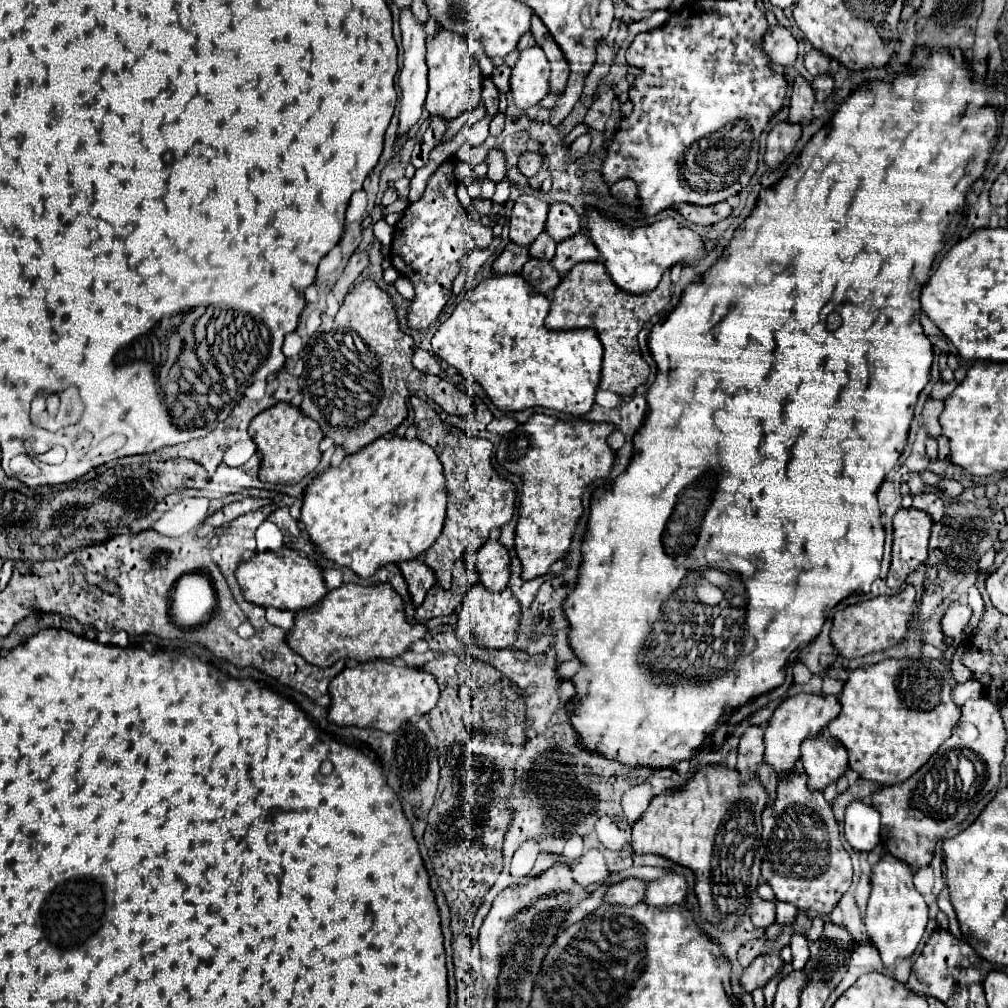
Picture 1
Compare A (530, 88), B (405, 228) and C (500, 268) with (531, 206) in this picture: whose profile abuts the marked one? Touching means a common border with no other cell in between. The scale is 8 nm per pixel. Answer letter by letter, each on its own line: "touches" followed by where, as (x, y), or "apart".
A: apart
B: apart
C: touches (518, 245)

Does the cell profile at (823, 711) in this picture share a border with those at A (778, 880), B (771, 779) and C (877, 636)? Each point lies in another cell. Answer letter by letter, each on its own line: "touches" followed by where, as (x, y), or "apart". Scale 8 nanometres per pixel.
A: touches (790, 773)
B: touches (771, 768)
C: apart

